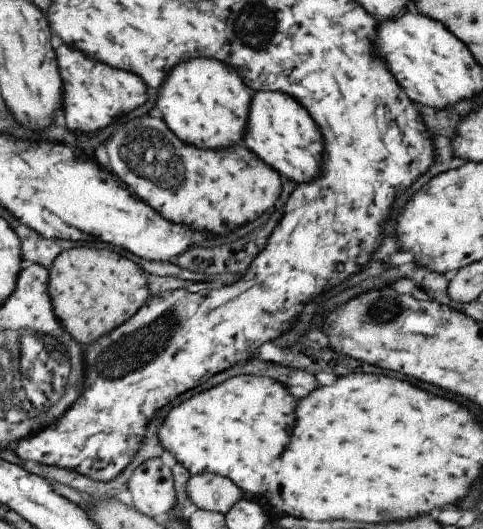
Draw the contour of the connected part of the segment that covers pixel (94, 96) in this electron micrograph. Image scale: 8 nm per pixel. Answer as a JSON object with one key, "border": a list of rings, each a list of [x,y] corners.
{"border":[[[66,45],[56,47],[56,63],[62,79],[62,109],[64,123],[70,131],[96,131],[106,127],[110,121],[118,120],[121,115],[136,111],[144,105],[146,84],[133,73],[108,67],[105,63],[90,59],[81,51],[74,51]]]}

